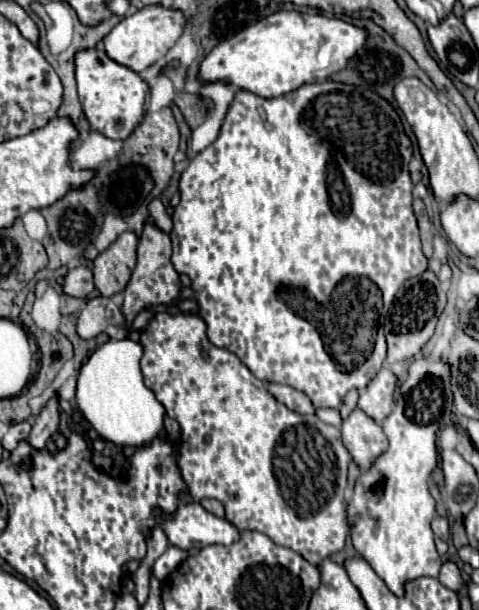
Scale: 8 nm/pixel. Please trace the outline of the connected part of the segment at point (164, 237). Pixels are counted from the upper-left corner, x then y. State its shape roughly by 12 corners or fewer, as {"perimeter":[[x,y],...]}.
{"perimeter":[[147,223],[123,291],[127,321],[181,291],[171,239]]}

